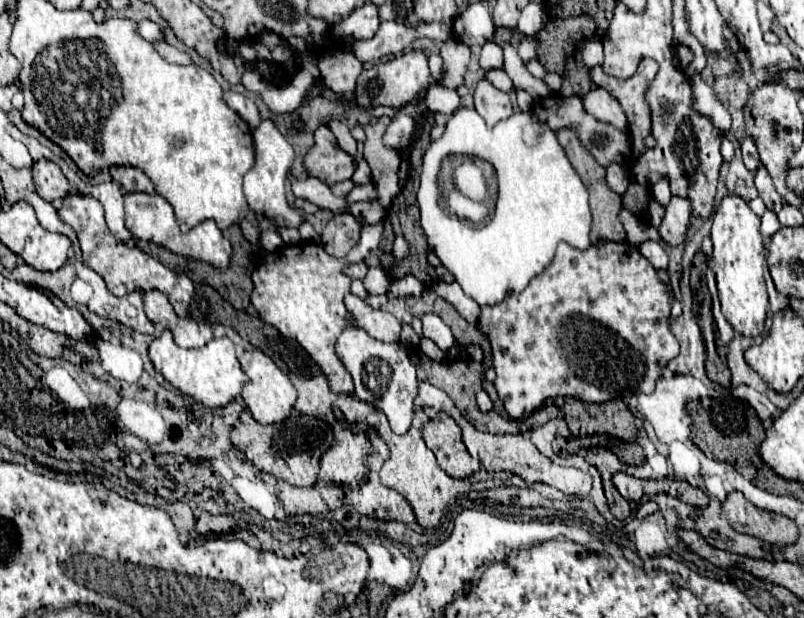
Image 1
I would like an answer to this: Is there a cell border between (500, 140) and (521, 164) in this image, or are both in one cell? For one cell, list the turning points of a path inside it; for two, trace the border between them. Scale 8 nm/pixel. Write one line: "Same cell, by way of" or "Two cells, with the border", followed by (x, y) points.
Same cell, by way of (509, 153)

